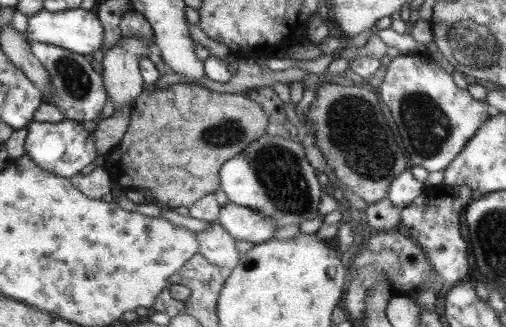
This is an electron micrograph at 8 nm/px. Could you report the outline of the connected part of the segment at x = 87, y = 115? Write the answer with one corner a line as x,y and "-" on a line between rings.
33,42
33,50
37,58
43,62
45,68
53,76
55,95
51,101
46,101
59,107
67,114
67,121
94,121
101,118
105,105
109,103
110,95
107,92
106,78
103,74
97,73
91,65
92,59
82,54
71,52
63,46
48,45
42,42

